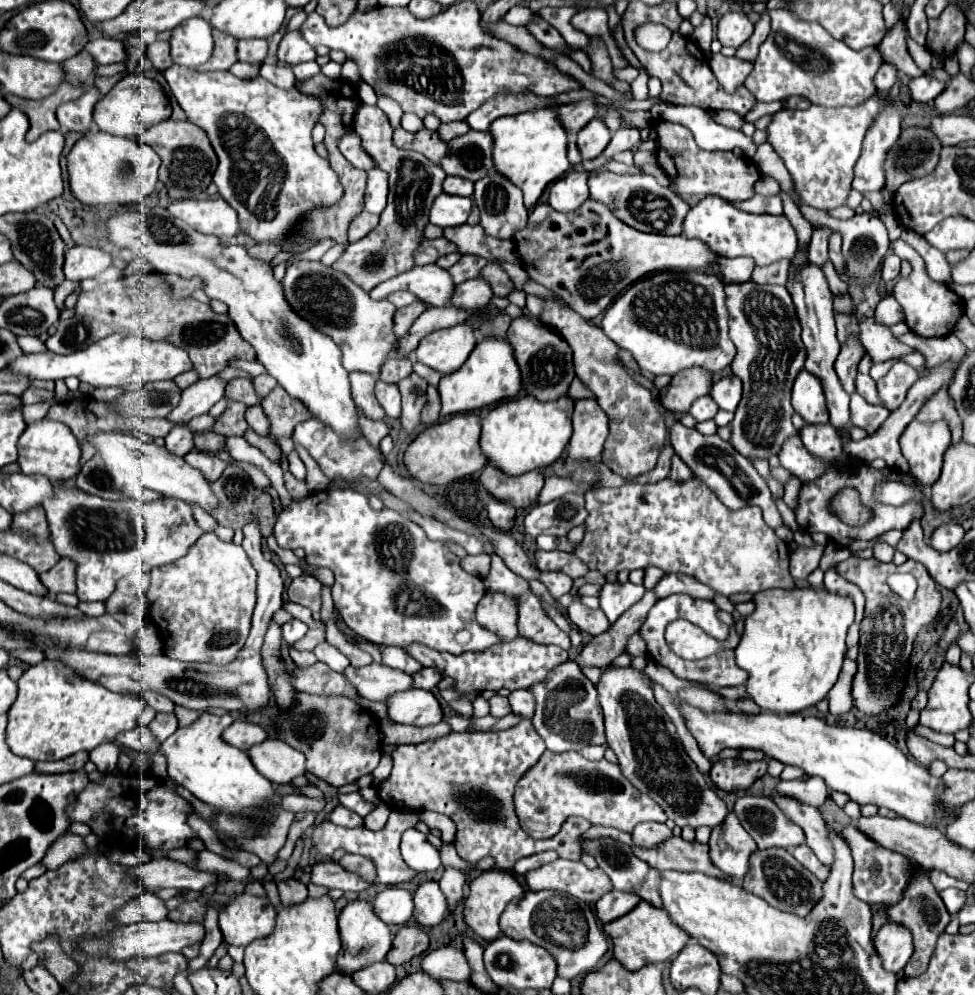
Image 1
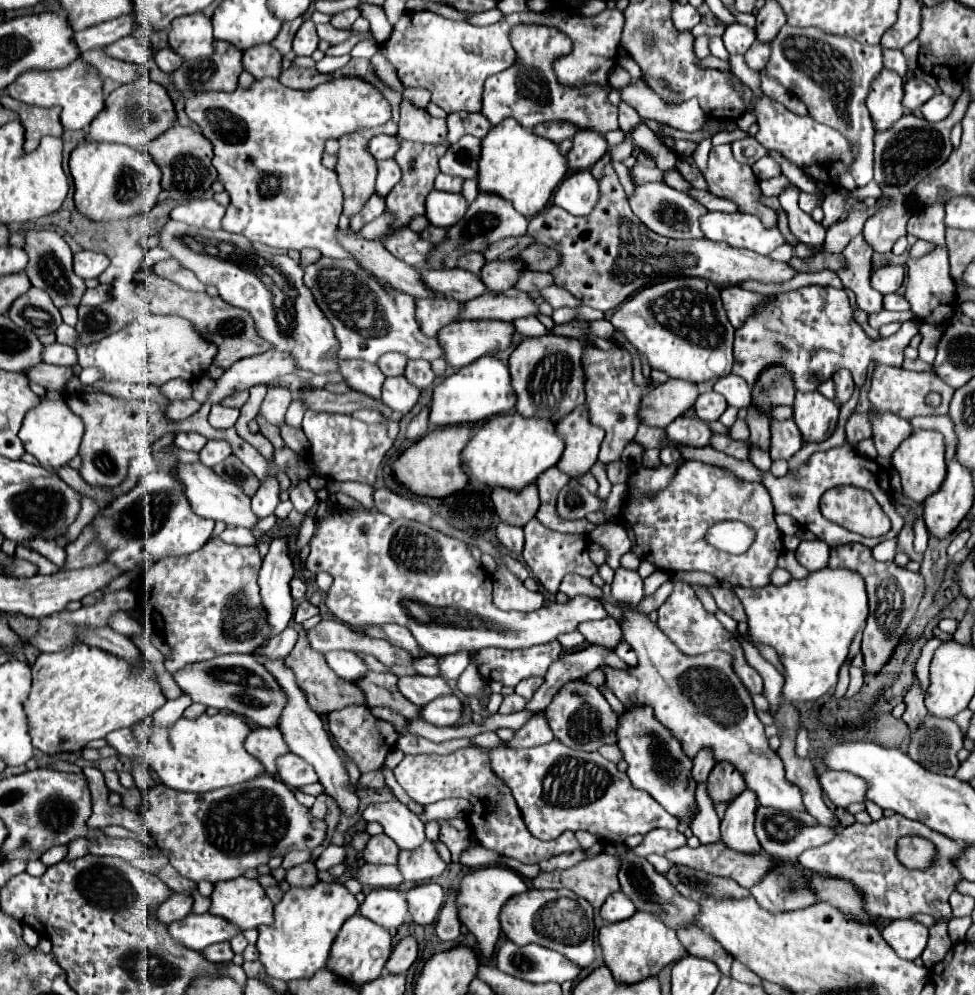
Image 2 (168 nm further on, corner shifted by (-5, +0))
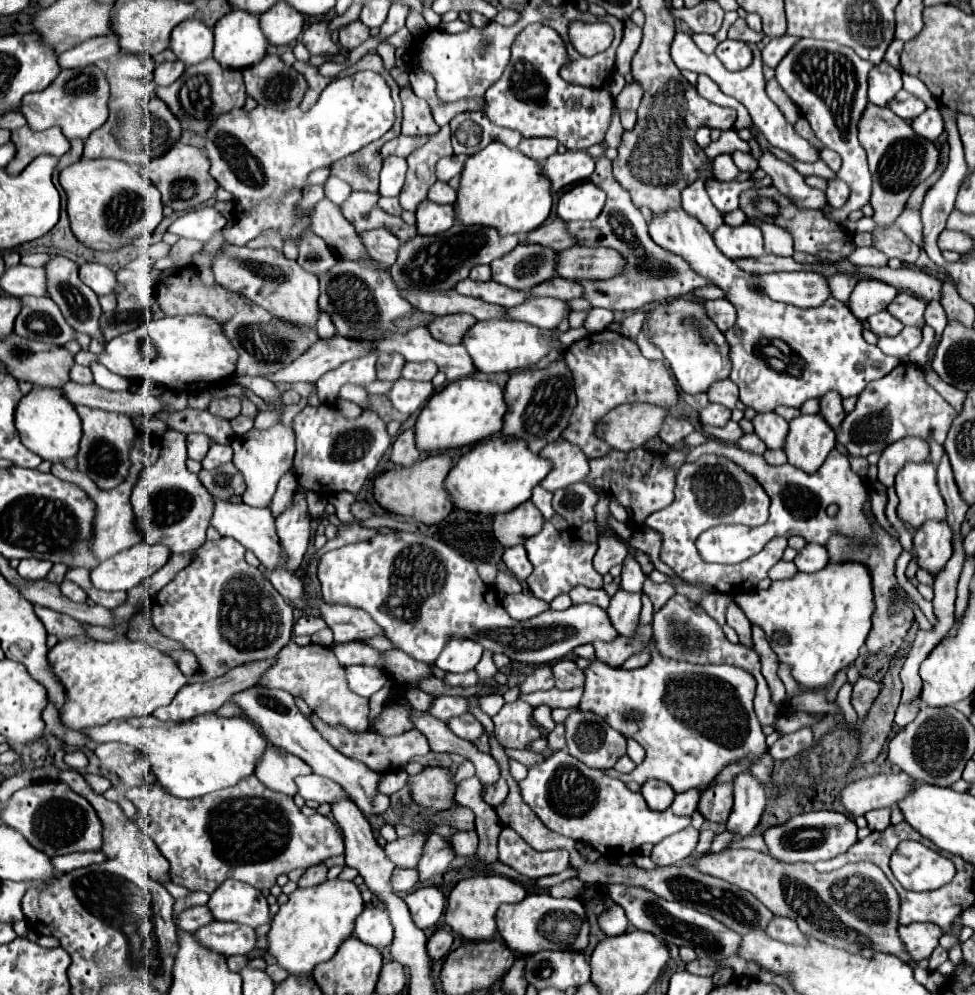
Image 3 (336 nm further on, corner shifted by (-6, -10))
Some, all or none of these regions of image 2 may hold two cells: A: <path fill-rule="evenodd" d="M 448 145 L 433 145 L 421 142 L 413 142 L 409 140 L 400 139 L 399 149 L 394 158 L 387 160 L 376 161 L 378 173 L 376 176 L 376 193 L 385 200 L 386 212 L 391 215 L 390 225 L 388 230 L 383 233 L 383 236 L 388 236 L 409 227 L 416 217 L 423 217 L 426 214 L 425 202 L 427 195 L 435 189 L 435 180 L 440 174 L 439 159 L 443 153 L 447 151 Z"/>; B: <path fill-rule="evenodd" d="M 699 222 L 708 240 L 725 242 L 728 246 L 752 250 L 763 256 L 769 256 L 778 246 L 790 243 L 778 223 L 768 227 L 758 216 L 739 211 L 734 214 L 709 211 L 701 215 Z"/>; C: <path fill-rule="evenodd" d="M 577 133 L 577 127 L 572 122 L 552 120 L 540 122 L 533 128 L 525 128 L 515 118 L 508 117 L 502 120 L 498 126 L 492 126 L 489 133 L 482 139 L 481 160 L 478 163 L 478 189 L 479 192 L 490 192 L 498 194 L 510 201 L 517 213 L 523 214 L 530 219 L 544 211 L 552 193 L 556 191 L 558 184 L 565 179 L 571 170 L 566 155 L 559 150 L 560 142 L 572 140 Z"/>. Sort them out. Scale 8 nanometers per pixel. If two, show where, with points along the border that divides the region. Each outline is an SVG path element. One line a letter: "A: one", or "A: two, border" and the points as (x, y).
A: two, border (394, 158), (394, 162), (399, 167), (401, 177), (383, 198)
B: one
C: two, border (532, 128), (535, 133), (547, 137), (558, 144)

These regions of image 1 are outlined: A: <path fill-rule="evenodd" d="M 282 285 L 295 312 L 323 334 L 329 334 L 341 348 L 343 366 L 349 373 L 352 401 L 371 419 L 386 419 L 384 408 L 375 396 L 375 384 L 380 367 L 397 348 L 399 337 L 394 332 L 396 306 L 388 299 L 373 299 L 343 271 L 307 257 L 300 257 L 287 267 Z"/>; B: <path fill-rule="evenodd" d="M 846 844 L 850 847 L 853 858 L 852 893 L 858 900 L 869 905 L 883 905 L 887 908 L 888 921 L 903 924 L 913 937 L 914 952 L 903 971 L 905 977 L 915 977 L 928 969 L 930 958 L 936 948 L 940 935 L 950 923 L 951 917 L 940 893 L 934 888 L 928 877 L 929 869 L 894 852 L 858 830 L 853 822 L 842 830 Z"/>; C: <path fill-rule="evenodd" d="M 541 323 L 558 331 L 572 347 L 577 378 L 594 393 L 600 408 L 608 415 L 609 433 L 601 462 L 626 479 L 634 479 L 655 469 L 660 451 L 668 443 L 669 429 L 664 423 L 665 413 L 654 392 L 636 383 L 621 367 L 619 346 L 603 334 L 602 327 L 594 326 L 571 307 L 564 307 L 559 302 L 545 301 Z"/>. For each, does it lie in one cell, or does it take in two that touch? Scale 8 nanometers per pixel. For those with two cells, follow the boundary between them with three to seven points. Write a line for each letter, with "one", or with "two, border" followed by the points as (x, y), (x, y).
A: two, border (348, 372), (359, 370), (371, 373), (377, 378)
B: two, border (927, 876), (925, 874), (918, 874), (908, 884), (900, 901), (888, 907)
C: one

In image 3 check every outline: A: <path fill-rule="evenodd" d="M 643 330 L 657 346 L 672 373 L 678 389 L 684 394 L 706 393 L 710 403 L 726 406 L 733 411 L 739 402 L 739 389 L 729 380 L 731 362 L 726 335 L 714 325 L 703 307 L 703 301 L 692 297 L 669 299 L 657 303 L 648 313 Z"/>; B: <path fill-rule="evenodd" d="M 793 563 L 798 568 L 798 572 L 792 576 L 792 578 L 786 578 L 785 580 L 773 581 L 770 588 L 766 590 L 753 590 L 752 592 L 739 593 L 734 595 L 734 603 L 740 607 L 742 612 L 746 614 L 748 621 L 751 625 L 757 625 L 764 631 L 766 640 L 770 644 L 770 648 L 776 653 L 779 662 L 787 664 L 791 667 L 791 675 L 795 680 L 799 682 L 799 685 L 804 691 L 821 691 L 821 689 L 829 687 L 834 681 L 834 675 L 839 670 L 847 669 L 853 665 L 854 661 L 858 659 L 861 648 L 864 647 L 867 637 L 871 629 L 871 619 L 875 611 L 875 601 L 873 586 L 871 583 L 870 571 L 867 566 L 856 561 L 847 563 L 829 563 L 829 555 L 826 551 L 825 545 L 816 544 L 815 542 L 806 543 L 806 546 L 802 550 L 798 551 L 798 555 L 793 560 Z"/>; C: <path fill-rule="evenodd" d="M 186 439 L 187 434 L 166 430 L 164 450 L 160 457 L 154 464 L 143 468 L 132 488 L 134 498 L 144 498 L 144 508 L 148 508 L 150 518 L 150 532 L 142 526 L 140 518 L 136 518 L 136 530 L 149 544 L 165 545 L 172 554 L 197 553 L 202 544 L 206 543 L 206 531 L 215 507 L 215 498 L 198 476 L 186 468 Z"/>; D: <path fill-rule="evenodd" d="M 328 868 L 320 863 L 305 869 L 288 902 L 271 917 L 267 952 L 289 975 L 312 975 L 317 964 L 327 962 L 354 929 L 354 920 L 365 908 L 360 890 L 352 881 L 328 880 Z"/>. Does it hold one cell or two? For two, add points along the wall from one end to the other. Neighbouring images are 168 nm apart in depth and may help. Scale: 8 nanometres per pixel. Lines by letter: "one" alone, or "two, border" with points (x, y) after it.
A: two, border (728, 379), (718, 379), (705, 392)
B: two, border (829, 563), (814, 572), (799, 571)
C: one
D: two, border (326, 879), (316, 885), (299, 887)

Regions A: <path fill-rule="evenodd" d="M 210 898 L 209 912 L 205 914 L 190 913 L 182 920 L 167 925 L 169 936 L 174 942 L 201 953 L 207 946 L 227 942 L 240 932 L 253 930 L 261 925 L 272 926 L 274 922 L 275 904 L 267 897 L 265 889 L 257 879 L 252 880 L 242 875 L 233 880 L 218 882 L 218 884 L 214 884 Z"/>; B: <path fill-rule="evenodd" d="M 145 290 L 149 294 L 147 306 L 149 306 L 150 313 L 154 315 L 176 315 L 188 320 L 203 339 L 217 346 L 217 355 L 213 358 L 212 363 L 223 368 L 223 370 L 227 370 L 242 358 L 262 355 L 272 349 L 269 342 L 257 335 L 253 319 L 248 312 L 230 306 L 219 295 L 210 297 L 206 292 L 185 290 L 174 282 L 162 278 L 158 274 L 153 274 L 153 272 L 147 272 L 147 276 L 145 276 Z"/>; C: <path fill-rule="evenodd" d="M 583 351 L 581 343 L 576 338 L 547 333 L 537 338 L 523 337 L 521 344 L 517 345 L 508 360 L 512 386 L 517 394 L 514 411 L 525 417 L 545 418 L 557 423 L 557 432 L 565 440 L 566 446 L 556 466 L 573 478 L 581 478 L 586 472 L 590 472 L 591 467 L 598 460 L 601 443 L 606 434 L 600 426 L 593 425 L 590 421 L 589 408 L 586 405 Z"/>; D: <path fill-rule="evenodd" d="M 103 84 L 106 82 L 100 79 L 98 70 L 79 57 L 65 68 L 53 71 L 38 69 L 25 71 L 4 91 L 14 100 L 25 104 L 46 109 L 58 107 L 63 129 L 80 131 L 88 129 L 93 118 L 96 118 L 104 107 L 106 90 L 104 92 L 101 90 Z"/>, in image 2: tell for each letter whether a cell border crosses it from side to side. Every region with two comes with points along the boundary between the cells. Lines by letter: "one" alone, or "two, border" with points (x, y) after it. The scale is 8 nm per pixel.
A: two, border (209, 912), (224, 917), (240, 931)
B: one
C: two, border (585, 404), (578, 405), (569, 411), (557, 423)
D: one

